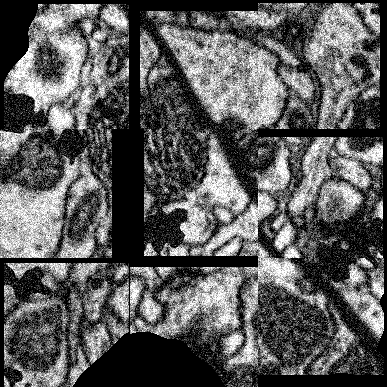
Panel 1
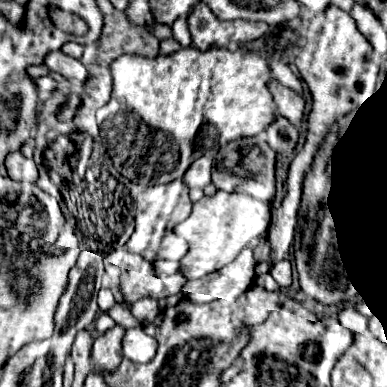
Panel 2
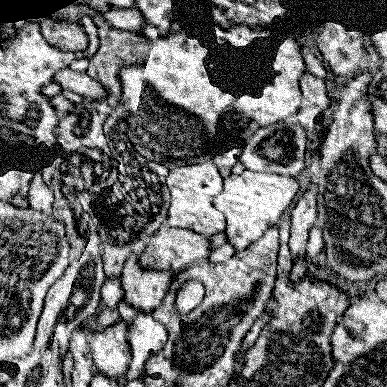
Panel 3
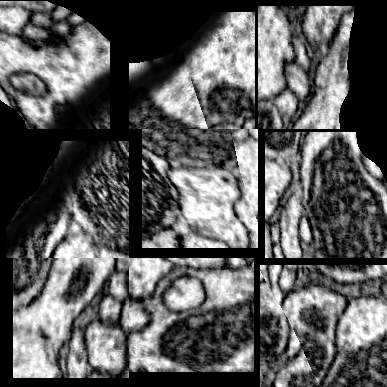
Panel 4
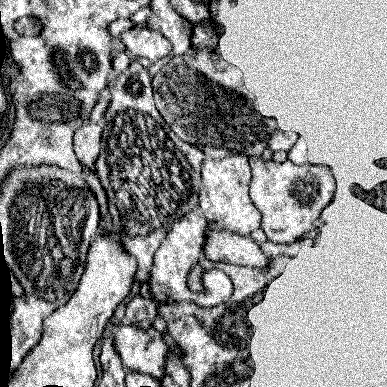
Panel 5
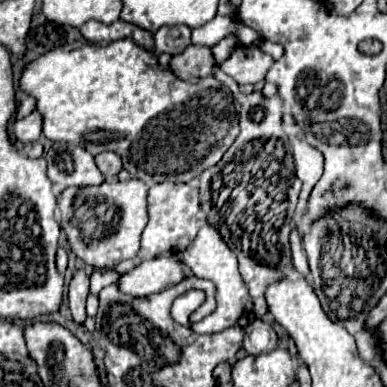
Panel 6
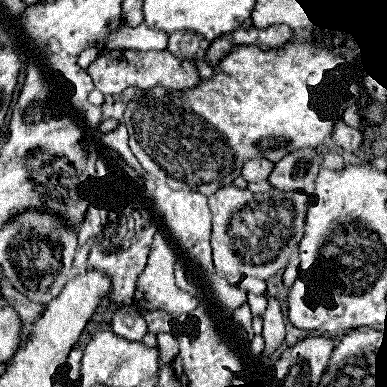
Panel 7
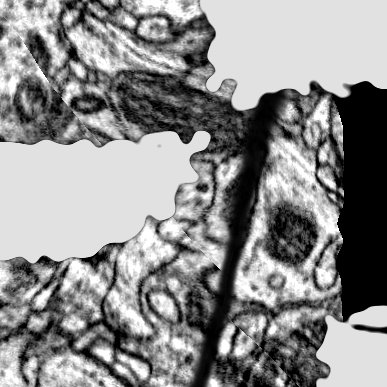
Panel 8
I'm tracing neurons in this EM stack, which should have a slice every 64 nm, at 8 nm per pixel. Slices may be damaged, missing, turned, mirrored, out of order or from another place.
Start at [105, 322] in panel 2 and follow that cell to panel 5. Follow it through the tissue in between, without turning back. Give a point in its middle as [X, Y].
[140, 312]

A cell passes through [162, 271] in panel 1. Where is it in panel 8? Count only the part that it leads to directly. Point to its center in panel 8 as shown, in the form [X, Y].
[142, 250]

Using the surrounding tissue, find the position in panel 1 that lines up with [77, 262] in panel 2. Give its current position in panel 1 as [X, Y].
[65, 202]

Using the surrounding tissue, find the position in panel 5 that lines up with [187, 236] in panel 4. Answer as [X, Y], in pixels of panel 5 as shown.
[200, 229]

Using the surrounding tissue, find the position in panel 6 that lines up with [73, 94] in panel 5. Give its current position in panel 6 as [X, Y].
[324, 116]

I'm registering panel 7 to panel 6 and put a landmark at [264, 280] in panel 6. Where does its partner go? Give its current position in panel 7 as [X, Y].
[123, 261]

